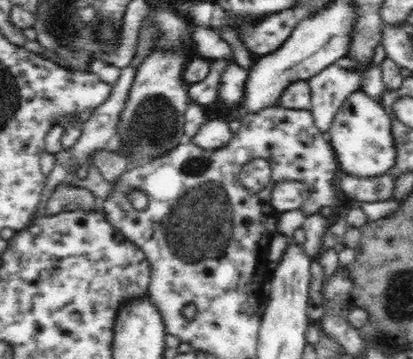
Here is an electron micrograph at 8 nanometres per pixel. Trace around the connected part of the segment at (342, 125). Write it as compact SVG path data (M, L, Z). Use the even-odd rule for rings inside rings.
M357 90L345 99L333 117L329 133L340 172L357 178L377 178L388 175L395 166L397 155L391 135L391 116L363 90Z

